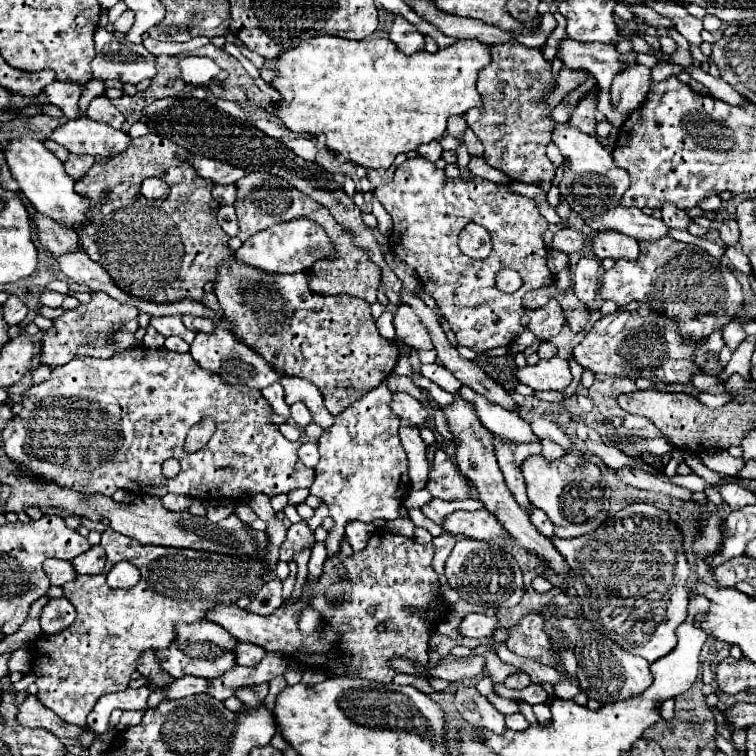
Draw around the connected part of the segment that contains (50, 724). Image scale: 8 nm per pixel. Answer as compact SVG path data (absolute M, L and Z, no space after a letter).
M29 696L17 712L17 722L27 728L43 728L47 732L53 732L57 738L71 738L75 740L83 728L73 728L71 724L65 724L55 712L49 712L43 704L37 704L35 696Z

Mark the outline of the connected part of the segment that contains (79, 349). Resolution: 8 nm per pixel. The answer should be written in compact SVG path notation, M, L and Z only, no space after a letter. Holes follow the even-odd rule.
M91 292L91 302L79 304L73 310L65 310L61 318L53 320L53 328L45 332L41 342L41 364L59 368L79 356L109 358L119 352L137 346L135 332L139 330L139 310L129 304L121 304L105 292ZM57 330L57 336L47 336Z

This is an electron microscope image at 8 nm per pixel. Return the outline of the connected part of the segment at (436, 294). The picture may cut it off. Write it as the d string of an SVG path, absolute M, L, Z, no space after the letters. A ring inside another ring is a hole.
M421 156L405 160L395 170L393 182L377 188L373 192L373 196L383 204L383 208L393 218L393 230L389 236L391 250L403 262L407 262L411 268L415 268L419 280L423 282L423 288L427 292L431 292L433 298L437 300L439 310L451 324L451 330L455 332L459 344L471 348L477 354L483 354L485 350L513 344L515 338L523 330L533 332L539 340L551 340L561 332L561 328L565 324L565 316L563 316L563 308L557 302L547 304L545 308L537 308L537 310L527 310L521 306L521 298L525 292L553 282L553 274L545 266L547 246L541 238L543 232L547 230L547 220L539 214L533 200L513 194L513 192L509 192L507 186L499 186L499 184L483 180L483 178L473 178L469 182L465 182L461 178L447 180L443 170L435 168L433 162L429 162ZM469 222L481 224L491 234L493 250L487 260L473 260L473 258L465 256L457 246L457 236ZM501 268L513 268L523 276L523 286L515 294L505 294L495 288L495 276Z

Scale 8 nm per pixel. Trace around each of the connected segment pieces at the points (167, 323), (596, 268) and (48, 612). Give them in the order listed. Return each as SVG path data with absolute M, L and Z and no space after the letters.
M159 316L159 318L151 318L151 326L163 334L163 336L181 336L185 342L193 342L195 338L195 332L185 328L185 324L181 322L179 316Z
M583 256L573 272L573 290L577 298L585 304L593 304L597 296L597 288L601 282L601 266L597 258Z
M63 596L57 600L49 600L39 616L45 634L55 634L61 628L67 628L73 620L75 620L75 608Z

